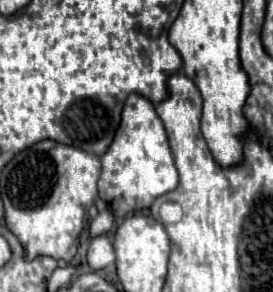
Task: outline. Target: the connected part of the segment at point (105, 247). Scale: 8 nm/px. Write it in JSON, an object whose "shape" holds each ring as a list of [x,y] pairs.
{"shape":[[[99,235],[89,243],[87,249],[87,263],[93,271],[105,269],[115,261],[115,249],[113,249],[113,239],[109,235]]]}

